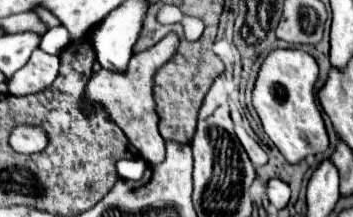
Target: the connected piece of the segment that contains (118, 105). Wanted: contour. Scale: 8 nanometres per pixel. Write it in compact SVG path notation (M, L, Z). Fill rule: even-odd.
M167 34L161 42L157 42L155 46L133 54L129 68L125 72L111 72L101 68L99 72L93 72L91 80L87 82L83 100L81 100L81 108L83 112L89 116L97 106L103 108L103 112L125 132L125 136L129 138L129 142L139 150L141 158L147 164L159 164L165 160L165 140L159 134L157 122L157 110L155 110L155 96L153 96L153 78L157 74L157 70L175 54L177 50L177 36L175 34Z

